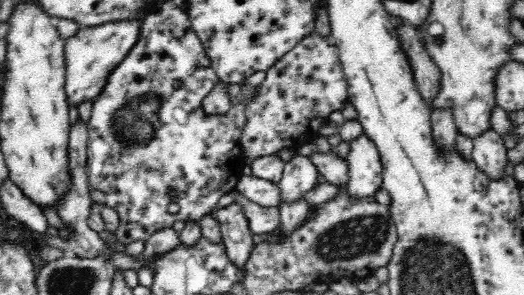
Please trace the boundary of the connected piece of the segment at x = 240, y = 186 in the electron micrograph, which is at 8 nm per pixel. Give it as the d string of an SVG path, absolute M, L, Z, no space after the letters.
M242 175L237 182L236 191L246 199L263 207L278 207L281 203L281 190L276 183L257 176Z

